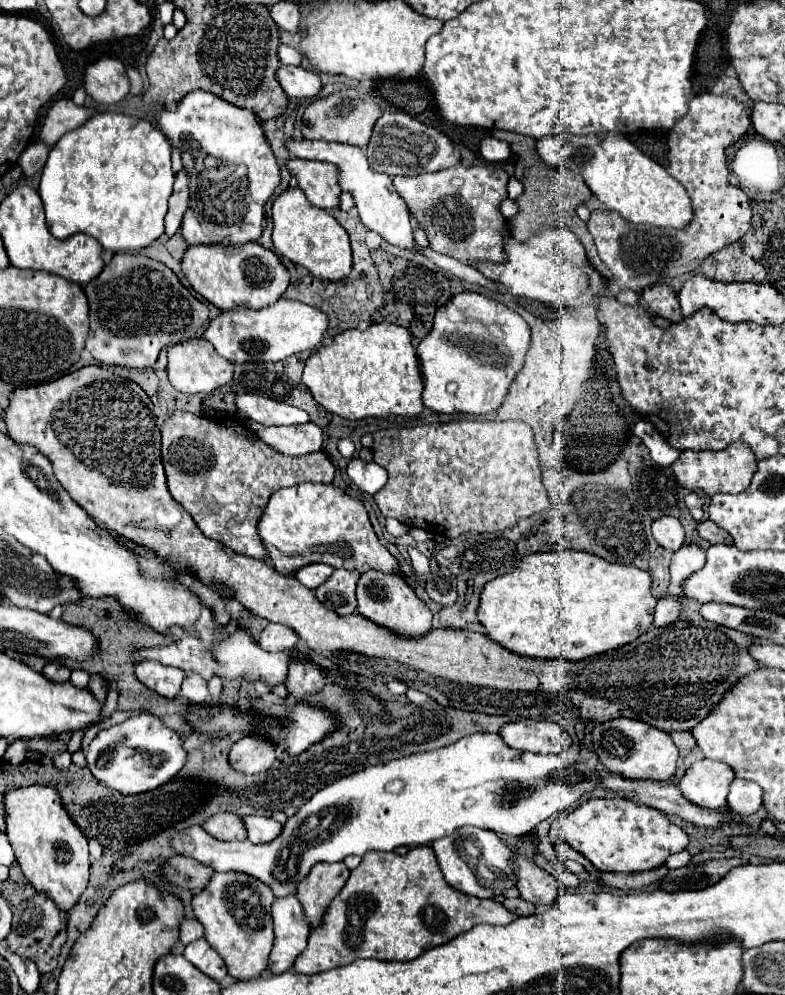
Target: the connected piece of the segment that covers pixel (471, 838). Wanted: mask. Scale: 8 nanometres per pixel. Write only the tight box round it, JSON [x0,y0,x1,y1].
[433,827,517,899]

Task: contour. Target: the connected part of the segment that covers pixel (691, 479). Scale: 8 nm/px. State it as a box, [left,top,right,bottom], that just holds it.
[671,443,757,497]

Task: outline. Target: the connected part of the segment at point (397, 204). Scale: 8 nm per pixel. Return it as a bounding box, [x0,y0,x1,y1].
[285,139,419,251]

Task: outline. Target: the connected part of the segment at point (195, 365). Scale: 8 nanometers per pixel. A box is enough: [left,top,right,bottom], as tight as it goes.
[167,339,233,393]

